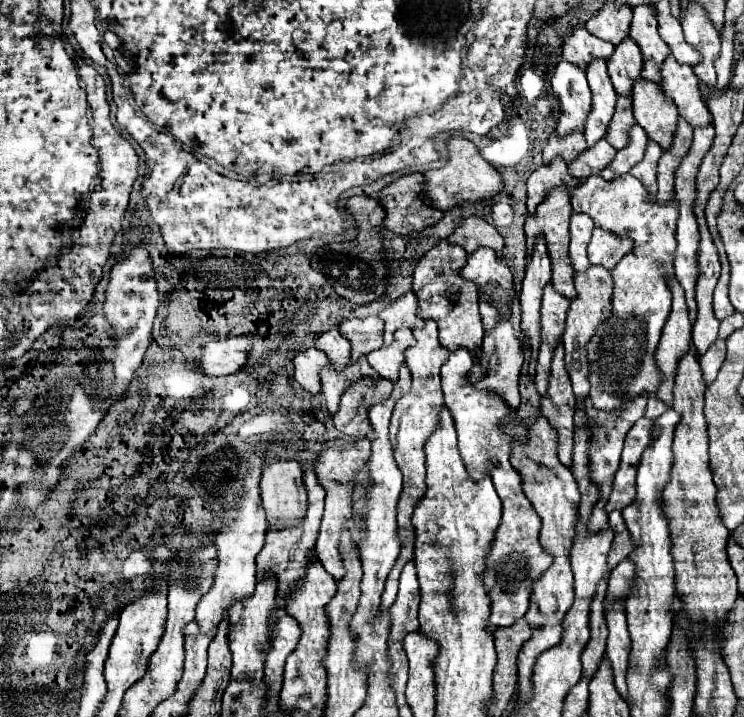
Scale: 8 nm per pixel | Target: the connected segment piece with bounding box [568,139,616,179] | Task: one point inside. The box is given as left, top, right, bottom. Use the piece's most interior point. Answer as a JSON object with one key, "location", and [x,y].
{"location":[589,162]}

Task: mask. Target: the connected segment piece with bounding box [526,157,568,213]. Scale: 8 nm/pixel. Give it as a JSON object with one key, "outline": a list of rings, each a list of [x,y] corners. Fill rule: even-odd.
{"outline":[[[554,157],[548,165],[542,165],[540,169],[532,171],[528,177],[528,213],[534,213],[542,197],[546,197],[546,191],[554,189],[556,185],[566,185],[566,161],[562,157]]]}

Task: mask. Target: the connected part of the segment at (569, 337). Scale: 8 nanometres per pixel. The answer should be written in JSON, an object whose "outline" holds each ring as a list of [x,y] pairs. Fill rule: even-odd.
{"outline":[[[590,265],[586,271],[582,273],[574,273],[574,283],[576,283],[576,297],[570,301],[570,309],[566,313],[566,329],[562,335],[562,343],[566,349],[566,371],[570,375],[574,393],[578,399],[586,399],[588,397],[588,359],[586,359],[586,343],[590,341],[590,335],[594,335],[594,331],[600,327],[602,319],[606,319],[606,315],[610,315],[610,291],[612,291],[612,283],[610,283],[610,271],[602,265]]]}

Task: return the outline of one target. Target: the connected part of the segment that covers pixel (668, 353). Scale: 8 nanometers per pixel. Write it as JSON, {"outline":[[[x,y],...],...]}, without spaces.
{"outline":[[[672,277],[668,285],[672,291],[672,313],[666,321],[656,351],[658,367],[666,371],[666,383],[662,383],[662,391],[658,391],[658,395],[662,395],[666,403],[670,403],[670,387],[674,385],[674,363],[678,363],[678,359],[690,349],[690,339],[692,339],[692,319],[688,317],[684,289],[676,281],[676,277]]]}

